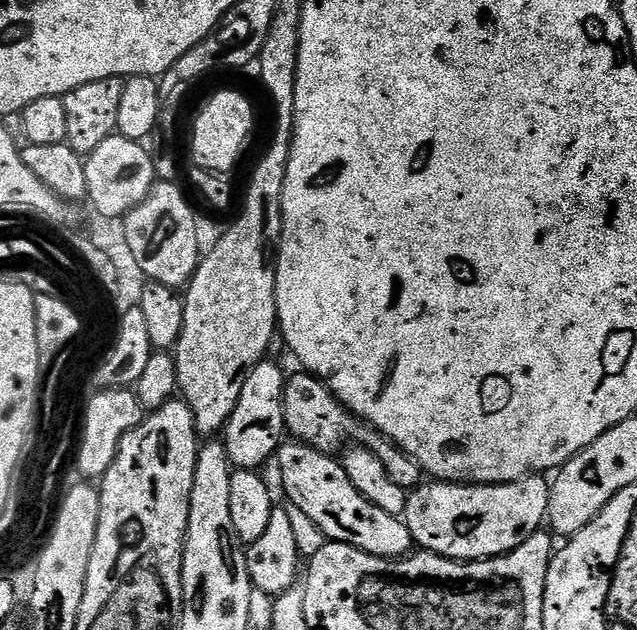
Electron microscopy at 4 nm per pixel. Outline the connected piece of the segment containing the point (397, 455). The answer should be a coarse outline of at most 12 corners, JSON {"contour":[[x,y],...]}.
{"contour":[[315,374],[284,384],[286,431],[323,454],[362,444],[398,488],[421,468]]}

